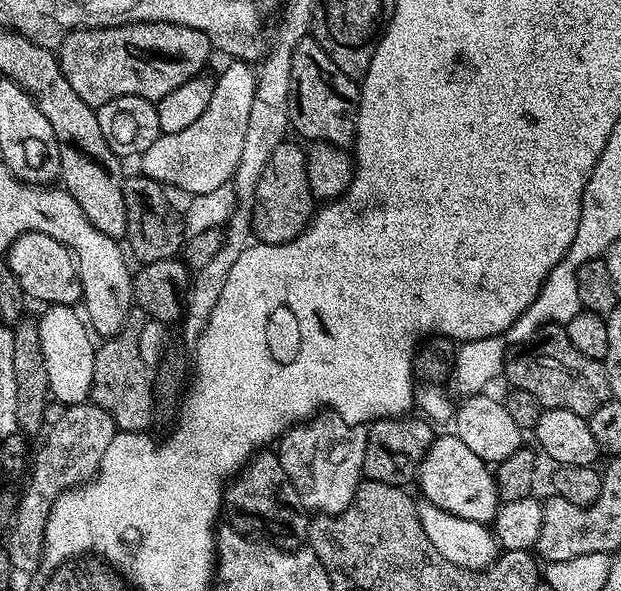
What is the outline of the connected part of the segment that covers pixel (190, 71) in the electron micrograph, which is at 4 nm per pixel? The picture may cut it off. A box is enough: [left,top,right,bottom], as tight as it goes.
[59,22,211,107]

